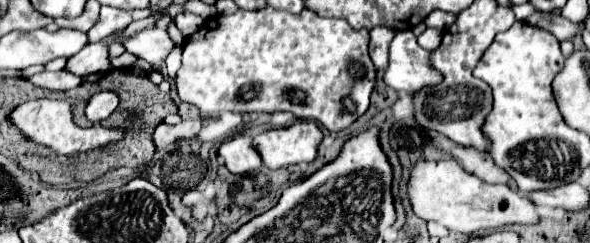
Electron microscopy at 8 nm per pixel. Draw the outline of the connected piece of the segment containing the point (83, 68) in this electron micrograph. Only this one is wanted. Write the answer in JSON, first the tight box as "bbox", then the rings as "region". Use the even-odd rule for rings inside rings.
{"bbox":[65,17,157,77],"region":[[[147,17],[147,19],[141,19],[141,21],[133,21],[127,29],[123,31],[117,31],[109,37],[105,37],[103,41],[99,43],[89,43],[79,55],[73,55],[67,65],[65,65],[65,71],[73,73],[73,75],[79,75],[79,77],[85,77],[89,73],[107,73],[111,71],[111,63],[107,61],[109,53],[107,53],[107,45],[109,43],[121,43],[123,39],[127,39],[131,33],[135,31],[141,31],[145,27],[153,27],[157,17]]]}

